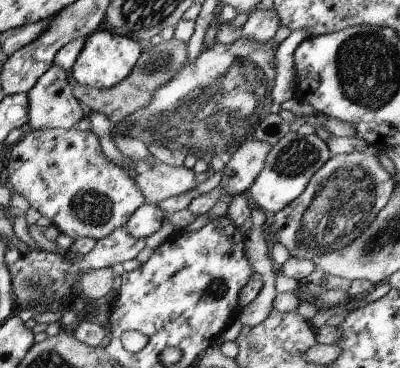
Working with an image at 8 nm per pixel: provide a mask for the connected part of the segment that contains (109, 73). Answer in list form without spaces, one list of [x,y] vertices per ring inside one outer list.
[[[100,27],[86,37],[73,67],[69,71],[72,82],[97,89],[111,89],[131,73],[132,67],[142,54],[140,44],[129,36],[115,34],[106,27]]]

